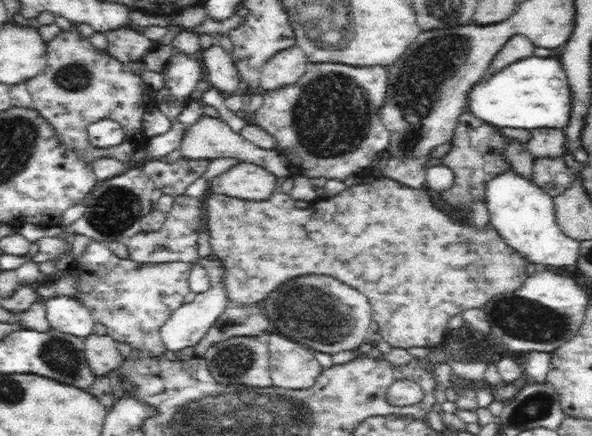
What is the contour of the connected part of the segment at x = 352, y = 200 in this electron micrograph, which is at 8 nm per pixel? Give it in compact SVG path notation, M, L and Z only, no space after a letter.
M368 176L361 184L348 186L331 198L315 200L314 207L310 207L310 209L296 209L296 200L289 193L284 193L278 188L272 192L272 195L269 195L268 199L262 201L238 199L229 195L207 192L201 198L203 225L210 236L208 239L210 254L207 258L212 260L222 272L220 282L222 282L222 290L224 290L226 300L230 305L247 306L267 300L276 290L280 291L282 285L296 279L296 275L298 277L302 277L302 275L330 275L330 277L358 289L360 293L364 293L368 297L372 319L379 325L377 338L383 338L393 348L405 350L408 347L433 347L445 337L444 331L447 329L448 320L454 315L458 315L462 309L483 307L496 295L506 294L520 287L528 277L528 265L531 261L520 250L510 246L506 242L506 238L496 230L489 219L484 225L470 225L462 217L454 217L450 211L440 207L432 194L434 193L430 193L430 189L428 191L426 189L412 189L412 187L385 176L378 178Z

